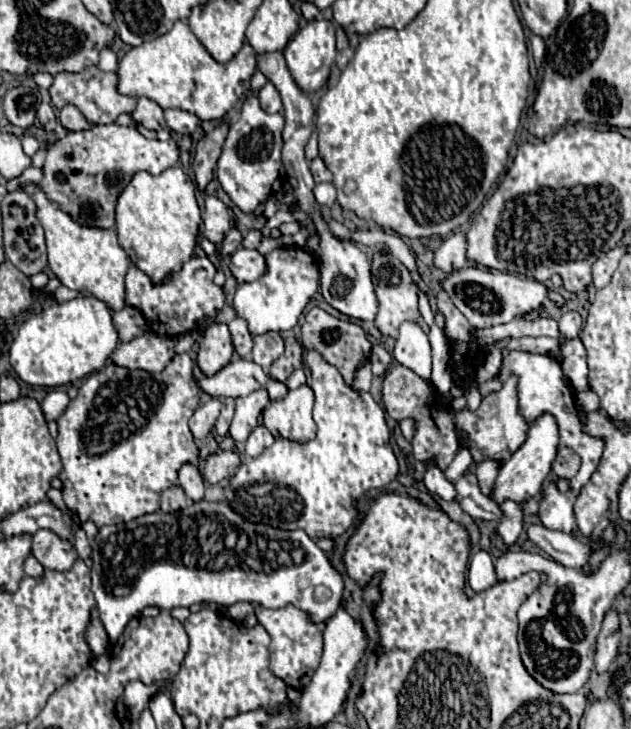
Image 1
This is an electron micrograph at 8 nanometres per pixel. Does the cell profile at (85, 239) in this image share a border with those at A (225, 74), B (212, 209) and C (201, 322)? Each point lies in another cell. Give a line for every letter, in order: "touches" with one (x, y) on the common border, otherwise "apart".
A: apart
B: apart
C: touches (124, 284)

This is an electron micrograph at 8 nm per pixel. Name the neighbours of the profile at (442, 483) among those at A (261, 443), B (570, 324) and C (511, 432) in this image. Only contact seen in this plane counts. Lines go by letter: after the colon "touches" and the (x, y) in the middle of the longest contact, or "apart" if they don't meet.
A: apart
B: apart
C: apart

